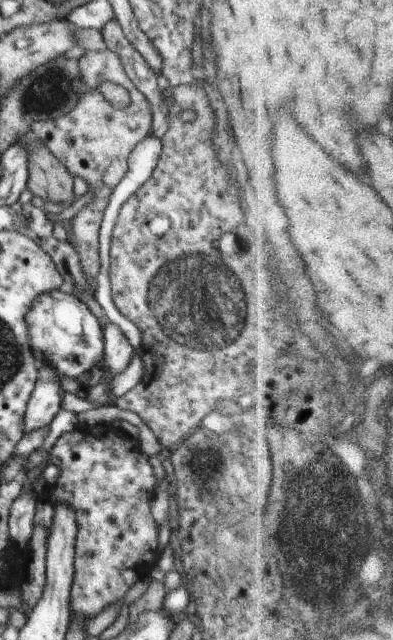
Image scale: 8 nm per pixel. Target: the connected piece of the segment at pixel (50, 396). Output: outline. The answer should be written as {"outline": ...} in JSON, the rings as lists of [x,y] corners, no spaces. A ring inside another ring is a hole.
{"outline":[[[44,363],[39,366],[40,374],[24,414],[25,433],[49,426],[60,412],[62,396],[65,395],[55,380],[58,377],[56,372]]]}

